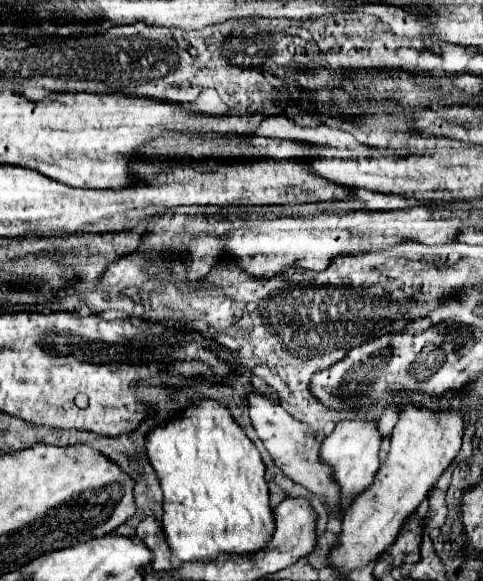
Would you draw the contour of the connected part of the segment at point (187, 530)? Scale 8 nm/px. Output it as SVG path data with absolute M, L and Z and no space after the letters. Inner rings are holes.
M202 396L192 398L184 420L172 420L166 426L158 426L148 436L150 464L160 478L164 492L164 532L172 554L180 562L216 560L220 552L228 554L254 554L272 540L276 522L270 508L270 494L266 482L266 468L258 448L234 422L228 408Z

